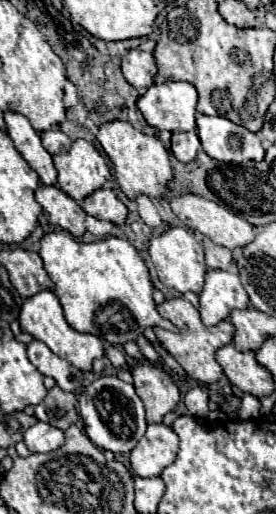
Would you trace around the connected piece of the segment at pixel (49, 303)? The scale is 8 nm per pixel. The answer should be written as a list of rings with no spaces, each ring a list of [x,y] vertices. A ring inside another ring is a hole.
[[[40,291],[36,293],[34,297],[26,299],[26,303],[22,305],[22,311],[20,311],[20,327],[22,331],[30,333],[34,339],[38,341],[44,341],[58,357],[70,361],[76,369],[80,371],[92,371],[92,361],[94,359],[102,359],[104,357],[104,343],[94,337],[94,335],[88,335],[88,333],[78,333],[76,329],[72,329],[66,319],[64,319],[64,313],[62,313],[62,305],[58,301],[58,297],[52,293],[52,291]]]

